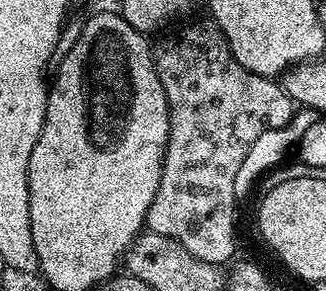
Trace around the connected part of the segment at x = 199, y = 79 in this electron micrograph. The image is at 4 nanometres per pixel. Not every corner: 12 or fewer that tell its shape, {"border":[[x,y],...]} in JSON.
{"border":[[212,22],[151,47],[169,106],[145,227],[234,258],[235,177],[295,104]]}

